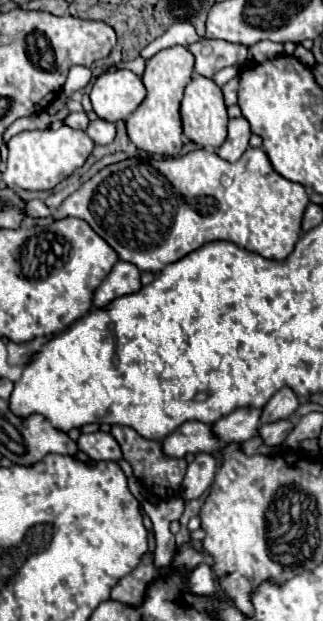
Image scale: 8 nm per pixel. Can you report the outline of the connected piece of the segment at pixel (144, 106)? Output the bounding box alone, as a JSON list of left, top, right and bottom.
[126,46,194,156]

